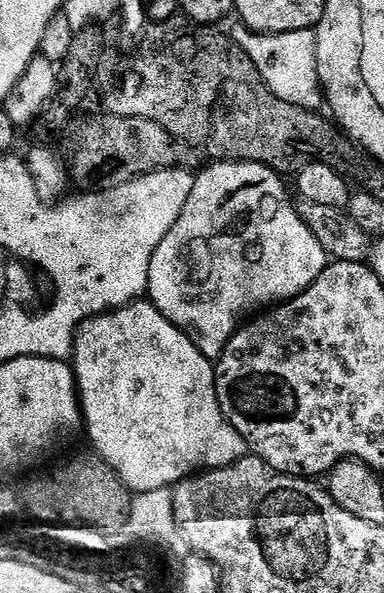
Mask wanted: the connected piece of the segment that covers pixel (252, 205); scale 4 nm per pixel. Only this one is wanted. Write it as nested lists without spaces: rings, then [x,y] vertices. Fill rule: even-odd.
[[[218,161],[209,166],[209,169],[195,174],[196,182],[190,191],[190,199],[186,199],[186,207],[182,207],[182,215],[178,215],[178,219],[174,223],[174,227],[170,227],[166,239],[162,239],[162,243],[158,243],[158,251],[154,251],[154,259],[150,259],[150,279],[146,297],[167,321],[174,323],[191,339],[194,347],[198,347],[198,351],[202,351],[204,357],[216,359],[224,352],[225,347],[228,346],[228,340],[233,337],[245,319],[251,318],[269,307],[287,303],[298,294],[305,293],[318,279],[318,275],[322,275],[322,271],[330,263],[330,258],[328,252],[322,247],[322,243],[318,243],[318,239],[314,237],[314,231],[310,231],[310,227],[306,227],[294,201],[292,205],[292,197],[288,194],[287,187],[284,186],[285,178],[281,174],[275,173],[268,165],[253,161]]]

